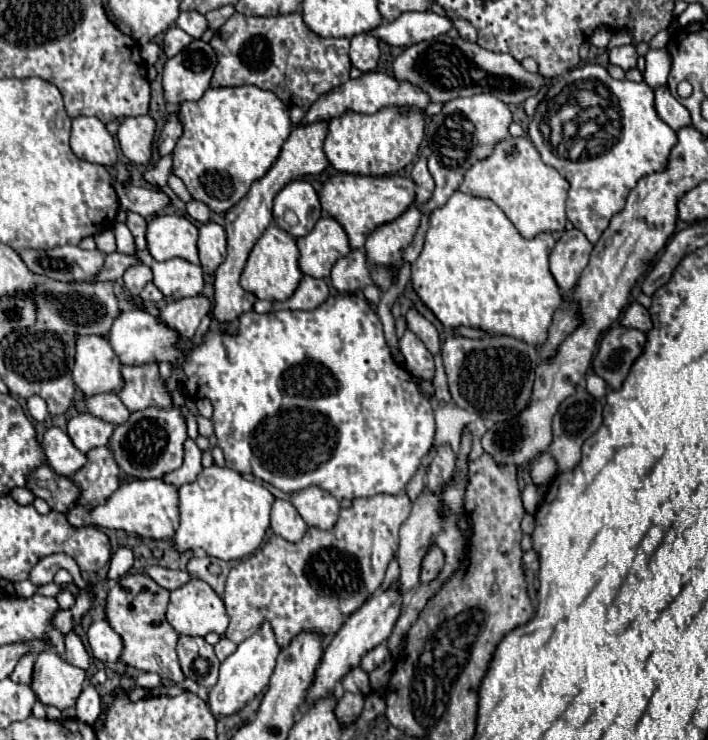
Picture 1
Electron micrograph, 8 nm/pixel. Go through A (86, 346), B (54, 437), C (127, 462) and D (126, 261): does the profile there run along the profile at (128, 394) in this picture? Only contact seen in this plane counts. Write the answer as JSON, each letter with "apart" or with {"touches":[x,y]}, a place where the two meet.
{"A":{"touches":[122,378]},"B":"apart","C":{"touches":[153,406]},"D":"apart"}

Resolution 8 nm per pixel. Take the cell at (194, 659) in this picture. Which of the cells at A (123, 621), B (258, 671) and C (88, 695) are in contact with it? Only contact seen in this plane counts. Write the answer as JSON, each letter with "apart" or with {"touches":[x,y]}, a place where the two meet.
{"A":{"touches":[178,659]},"B":{"touches":[217,676]},"C":"apart"}

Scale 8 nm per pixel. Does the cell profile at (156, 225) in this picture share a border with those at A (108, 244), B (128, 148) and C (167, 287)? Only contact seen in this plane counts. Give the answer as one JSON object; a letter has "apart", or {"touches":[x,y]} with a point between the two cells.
{"A":"apart","B":"apart","C":{"touches":[171,258]}}

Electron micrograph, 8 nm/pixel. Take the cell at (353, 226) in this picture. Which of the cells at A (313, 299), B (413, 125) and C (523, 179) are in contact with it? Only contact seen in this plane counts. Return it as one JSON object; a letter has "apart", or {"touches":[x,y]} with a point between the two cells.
{"A":"apart","B":{"touches":[368,175]},"C":"apart"}

